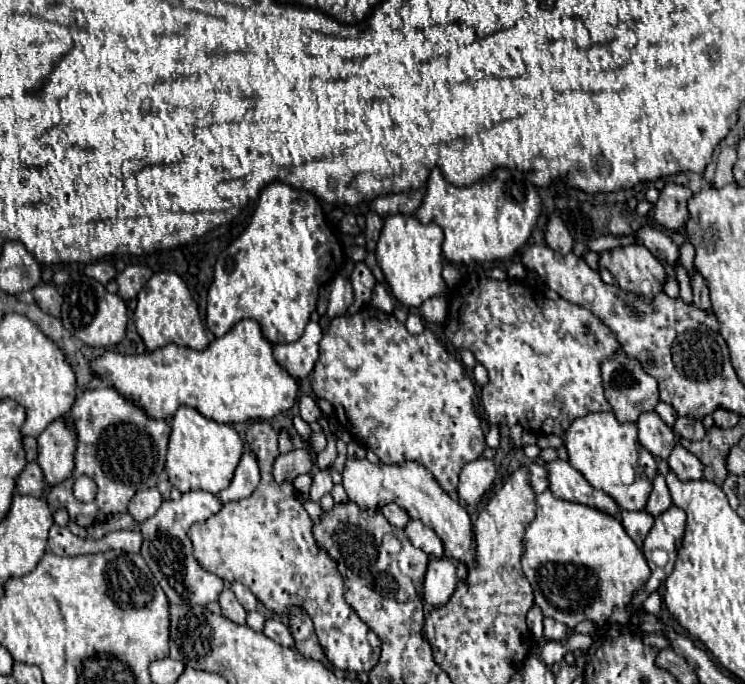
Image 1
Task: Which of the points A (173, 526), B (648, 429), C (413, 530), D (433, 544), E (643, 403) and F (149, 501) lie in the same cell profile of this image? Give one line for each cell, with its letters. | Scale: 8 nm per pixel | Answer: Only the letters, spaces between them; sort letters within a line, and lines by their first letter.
A
B
C D
E
F

